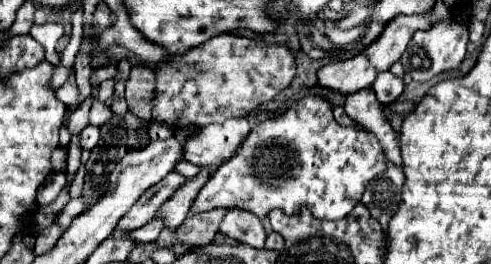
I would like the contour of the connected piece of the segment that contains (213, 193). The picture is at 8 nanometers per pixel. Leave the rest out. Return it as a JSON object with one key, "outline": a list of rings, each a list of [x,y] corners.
{"outline":[[[307,95],[295,101],[285,113],[271,115],[259,121],[245,141],[237,147],[237,153],[225,161],[211,179],[199,191],[189,213],[209,211],[217,207],[245,209],[259,219],[265,219],[271,209],[281,209],[285,215],[299,215],[301,207],[307,207],[315,219],[343,219],[361,201],[361,195],[371,179],[387,169],[385,151],[373,131],[363,125],[339,125],[333,117],[333,107],[321,95]]]}

